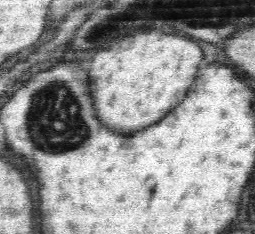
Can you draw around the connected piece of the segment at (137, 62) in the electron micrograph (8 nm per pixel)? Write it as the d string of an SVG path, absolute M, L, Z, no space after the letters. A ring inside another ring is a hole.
M155 29L137 30L117 39L112 46L99 49L91 58L89 87L97 99L97 111L113 127L145 127L178 107L197 77L203 61L201 47L183 35L167 35Z

